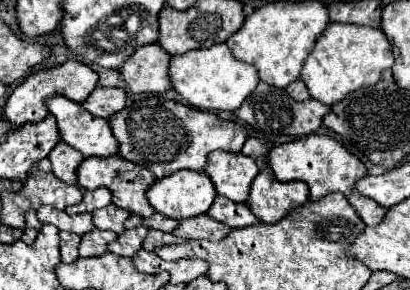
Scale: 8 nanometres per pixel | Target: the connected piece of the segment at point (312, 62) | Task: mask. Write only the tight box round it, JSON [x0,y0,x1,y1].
[300,22,394,104]

